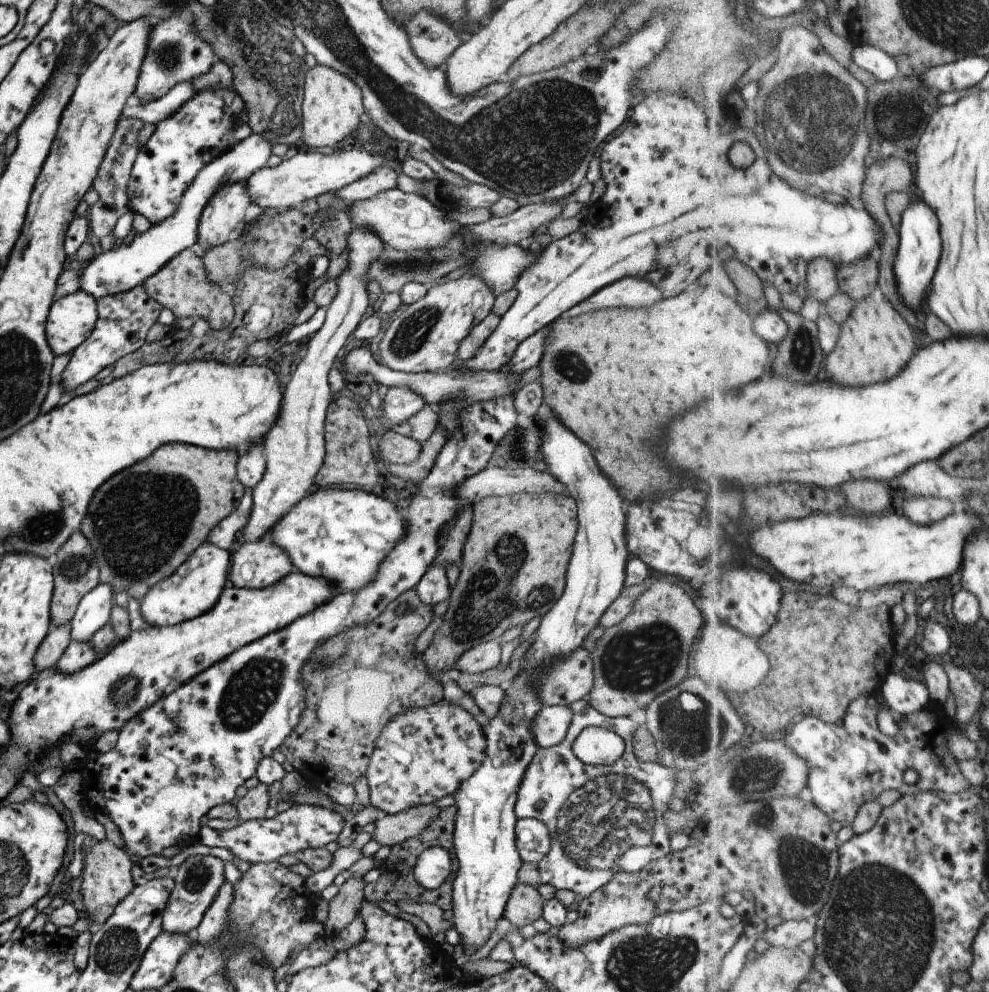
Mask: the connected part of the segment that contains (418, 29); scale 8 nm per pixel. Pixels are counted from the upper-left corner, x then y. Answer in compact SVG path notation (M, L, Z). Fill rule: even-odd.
M424 10L406 24L406 30L414 54L422 59L426 66L441 69L444 68L446 60L452 56L452 52L471 35L468 32L464 34L464 40L460 40L458 30L454 32L454 28L448 22L438 20L436 16Z

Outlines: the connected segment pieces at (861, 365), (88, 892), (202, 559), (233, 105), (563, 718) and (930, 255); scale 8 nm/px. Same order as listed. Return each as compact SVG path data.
M859 297L850 318L841 324L840 342L827 357L824 375L842 386L870 386L900 376L918 352L916 332L910 324L887 297L880 302Z
M108 840L97 841L90 851L82 853L79 862L82 865L82 900L93 922L92 928L95 929L102 926L110 918L118 902L134 890L135 882L130 873L133 862L124 849Z
M204 541L172 576L154 584L140 600L140 613L146 626L176 626L208 612L218 602L225 589L230 570L230 556L229 551Z
M233 87L216 88L195 92L177 112L158 122L133 162L127 186L130 210L146 216L152 224L174 216L194 177L215 158L251 135L249 124L240 123L244 112L244 101Z
M569 706L543 707L532 721L534 740L539 748L560 744L572 722L572 716Z
M920 197L918 202L913 202L912 206L904 212L904 220L899 232L902 240L895 264L898 288L904 302L918 308L924 302L928 288L932 286L944 250L942 236L940 236L940 218Z

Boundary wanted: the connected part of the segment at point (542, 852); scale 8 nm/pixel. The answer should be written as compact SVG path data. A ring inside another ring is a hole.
M523 818L515 826L516 848L523 862L538 864L552 848L552 830L538 819Z

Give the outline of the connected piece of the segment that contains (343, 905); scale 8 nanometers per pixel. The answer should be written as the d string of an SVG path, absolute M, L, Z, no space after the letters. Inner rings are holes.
M364 857L349 869L346 882L339 888L338 894L329 902L329 912L324 935L335 935L344 930L360 913L364 898L366 883L363 877L374 868L374 859Z

